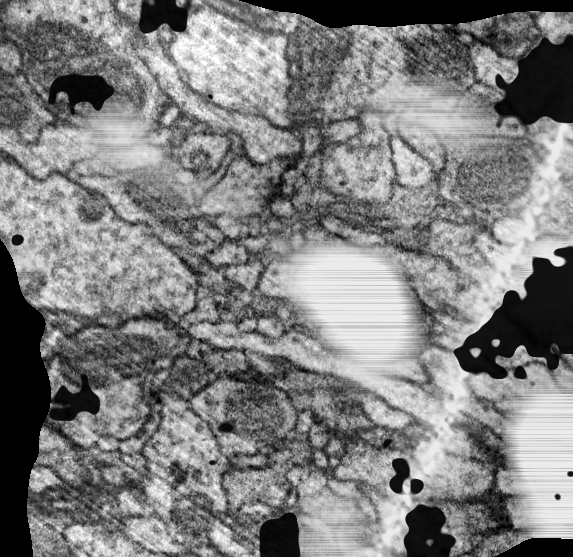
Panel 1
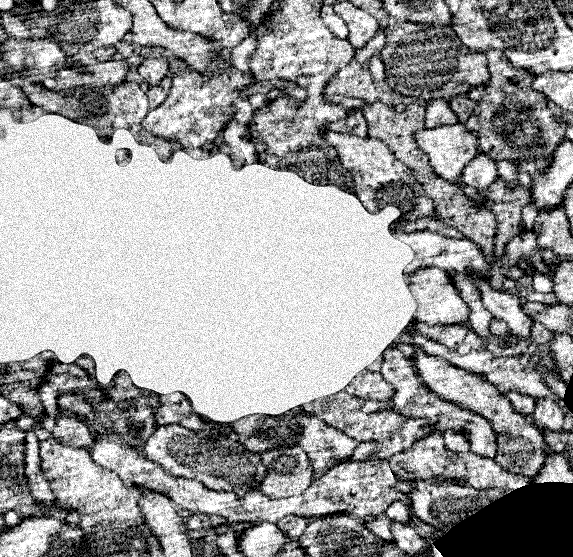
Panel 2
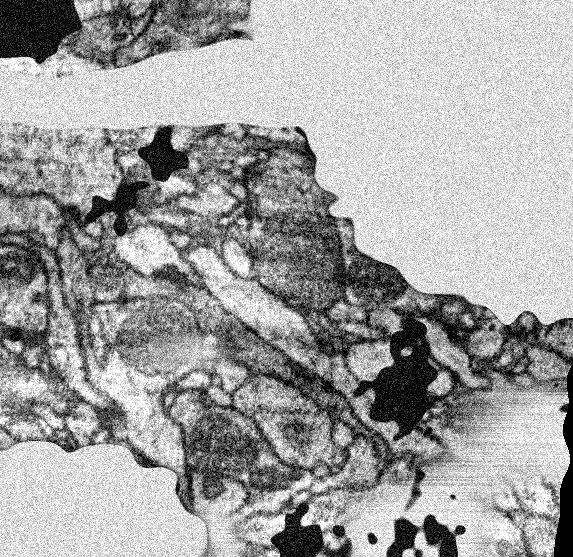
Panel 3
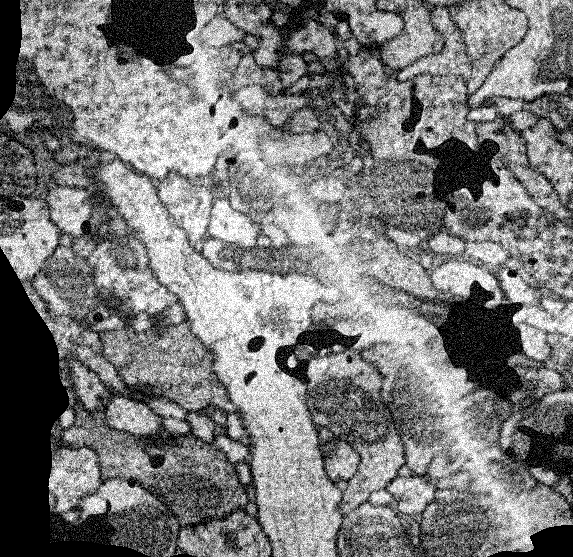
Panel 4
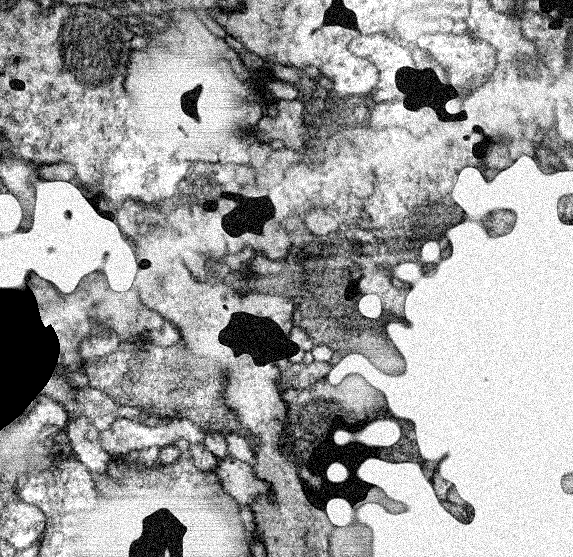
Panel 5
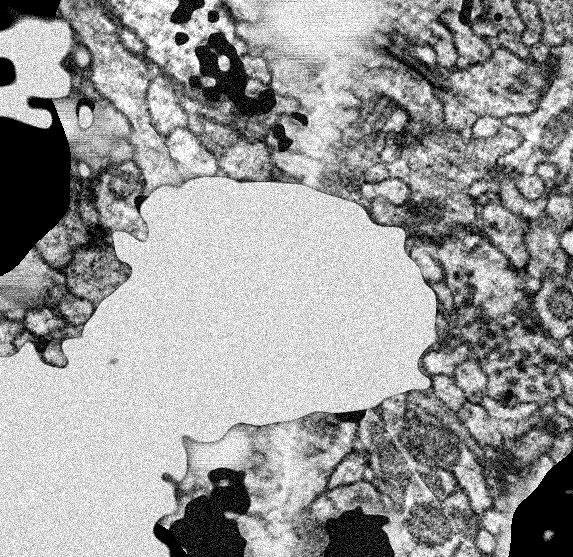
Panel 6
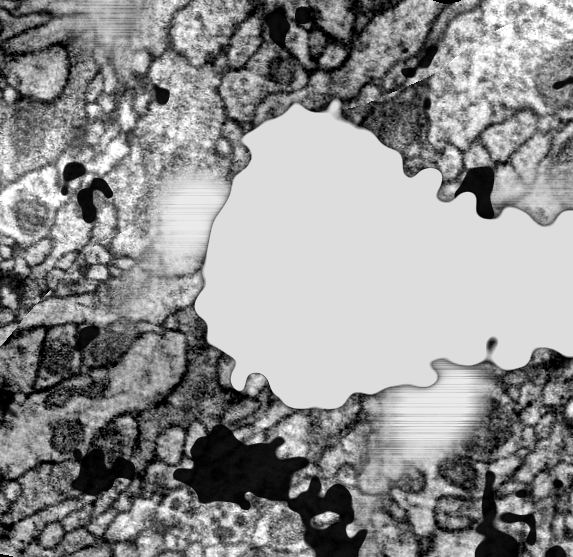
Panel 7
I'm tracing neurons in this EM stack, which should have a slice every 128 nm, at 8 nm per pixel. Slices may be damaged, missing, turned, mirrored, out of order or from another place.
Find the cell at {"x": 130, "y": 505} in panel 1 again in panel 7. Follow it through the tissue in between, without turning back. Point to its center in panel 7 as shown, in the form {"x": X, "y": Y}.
{"x": 93, "y": 93}

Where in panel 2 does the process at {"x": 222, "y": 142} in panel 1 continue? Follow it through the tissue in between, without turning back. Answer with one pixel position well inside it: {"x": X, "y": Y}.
{"x": 153, "y": 70}

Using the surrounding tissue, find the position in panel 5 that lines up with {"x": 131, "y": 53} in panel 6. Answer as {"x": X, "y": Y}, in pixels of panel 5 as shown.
{"x": 82, "y": 183}

